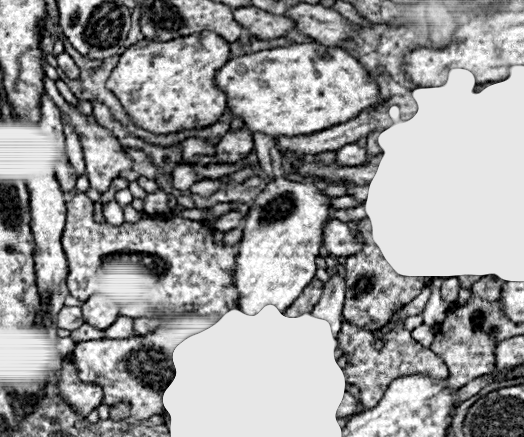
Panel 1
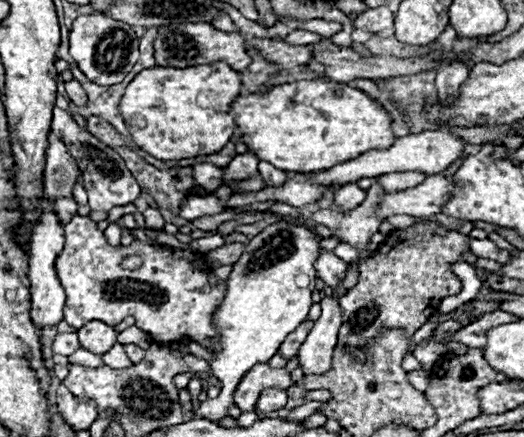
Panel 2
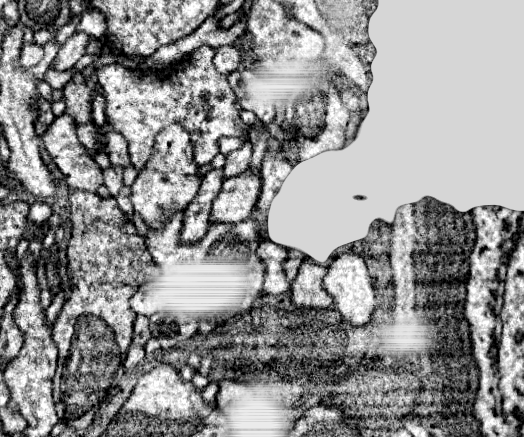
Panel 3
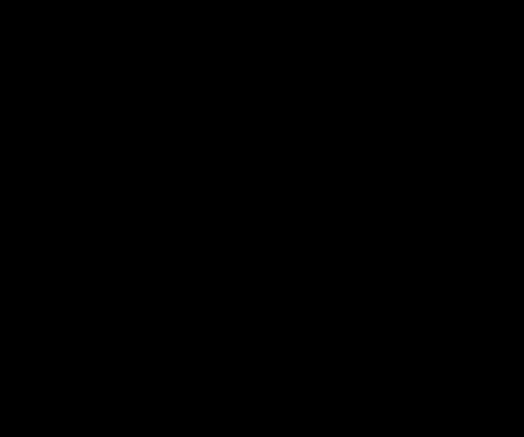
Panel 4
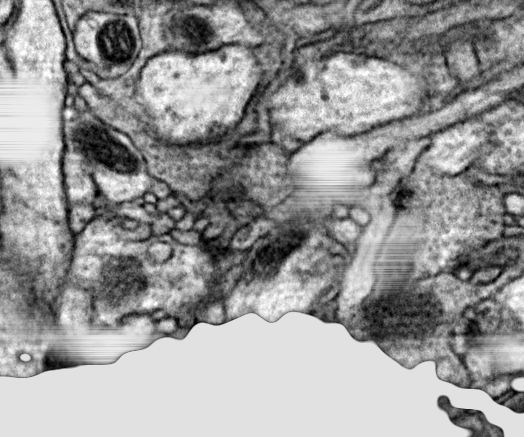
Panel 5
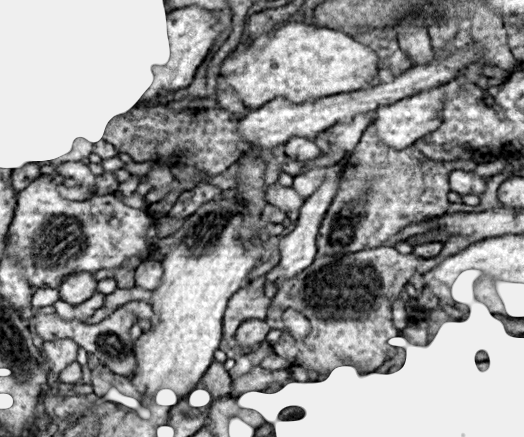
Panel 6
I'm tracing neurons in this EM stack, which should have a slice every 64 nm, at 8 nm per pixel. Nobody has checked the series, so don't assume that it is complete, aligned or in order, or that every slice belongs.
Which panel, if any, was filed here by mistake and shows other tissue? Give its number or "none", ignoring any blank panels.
3

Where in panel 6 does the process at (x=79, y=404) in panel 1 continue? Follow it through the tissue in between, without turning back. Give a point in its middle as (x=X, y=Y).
(x=62, y=352)

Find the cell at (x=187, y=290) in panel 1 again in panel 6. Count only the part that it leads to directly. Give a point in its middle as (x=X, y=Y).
(x=53, y=237)

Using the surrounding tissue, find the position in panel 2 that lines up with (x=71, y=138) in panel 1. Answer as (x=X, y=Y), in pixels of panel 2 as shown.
(x=74, y=163)

